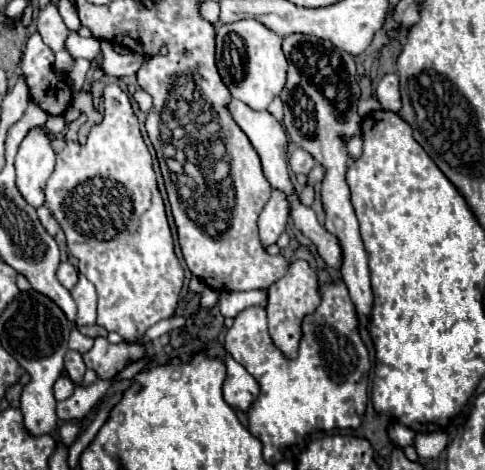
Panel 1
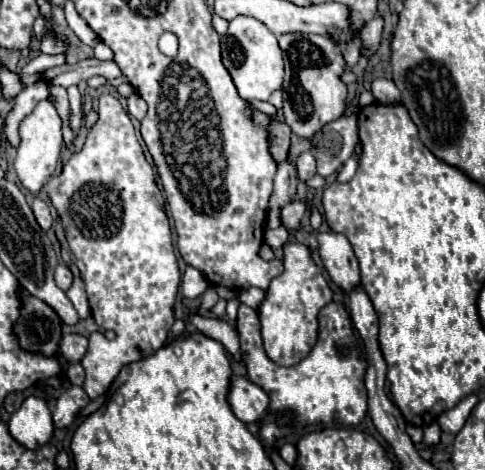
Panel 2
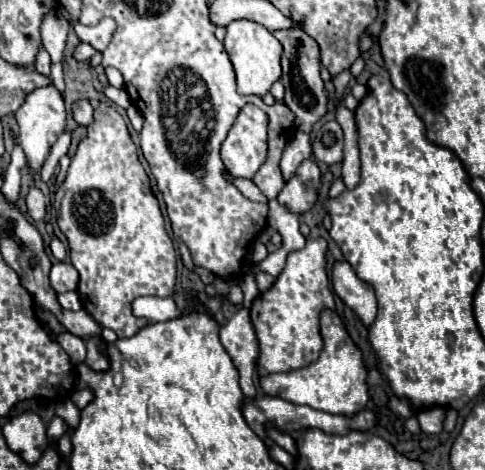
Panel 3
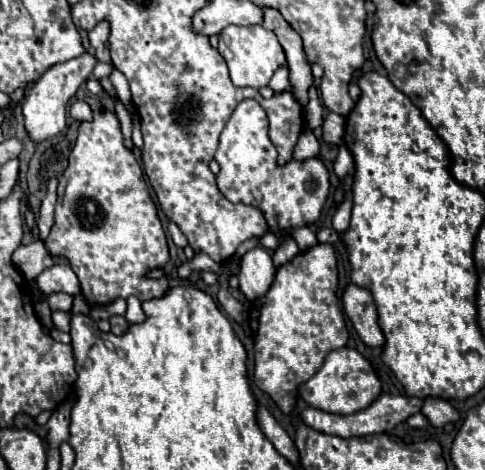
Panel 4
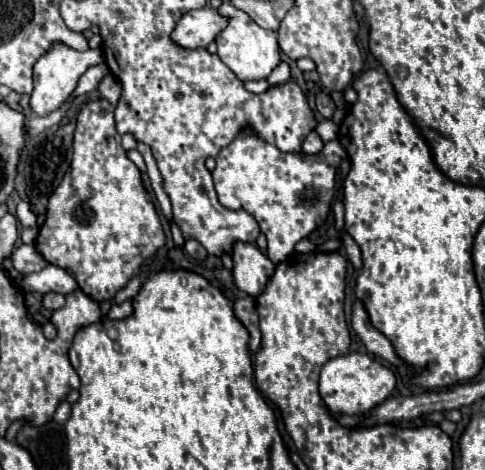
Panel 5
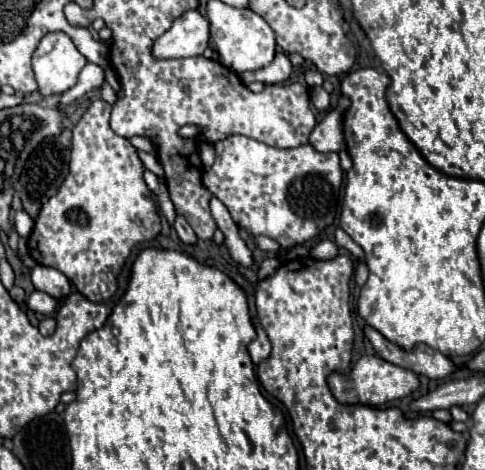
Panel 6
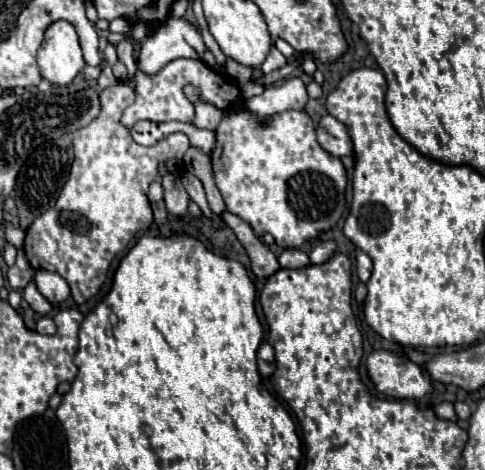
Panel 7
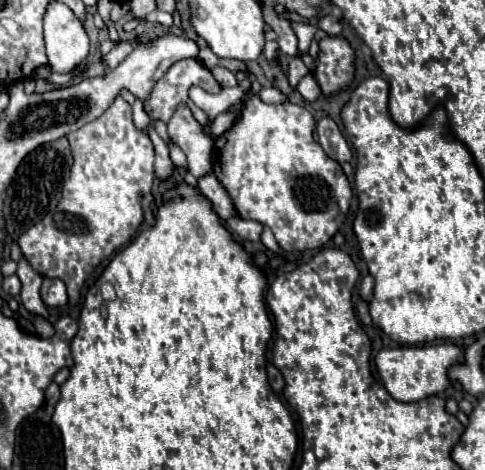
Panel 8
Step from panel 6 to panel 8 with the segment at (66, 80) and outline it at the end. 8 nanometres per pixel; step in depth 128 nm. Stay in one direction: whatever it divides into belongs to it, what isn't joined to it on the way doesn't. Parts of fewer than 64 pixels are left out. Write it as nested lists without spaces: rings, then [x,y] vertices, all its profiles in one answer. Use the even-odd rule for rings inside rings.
[[[50,4],[44,16],[44,42],[52,72],[68,74],[88,56],[88,36],[74,12],[64,4]]]

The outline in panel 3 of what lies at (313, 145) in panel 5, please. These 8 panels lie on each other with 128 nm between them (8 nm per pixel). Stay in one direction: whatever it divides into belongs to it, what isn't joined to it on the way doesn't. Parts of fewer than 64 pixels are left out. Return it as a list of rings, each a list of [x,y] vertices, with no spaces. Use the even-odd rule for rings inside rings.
[[[296,132],[288,144],[286,144],[286,150],[282,154],[282,160],[280,160],[280,172],[282,172],[282,178],[284,180],[290,180],[294,174],[296,174],[296,168],[300,166],[302,160],[310,158],[312,156],[312,146],[310,146],[310,140],[308,140],[308,134],[304,132]]]

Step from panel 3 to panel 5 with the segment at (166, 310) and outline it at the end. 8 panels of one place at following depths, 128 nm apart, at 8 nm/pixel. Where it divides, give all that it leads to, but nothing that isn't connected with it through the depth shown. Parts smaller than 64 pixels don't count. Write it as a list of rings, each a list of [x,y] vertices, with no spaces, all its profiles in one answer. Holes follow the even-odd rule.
[[[126,300],[122,304],[112,304],[112,310],[108,312],[108,318],[112,320],[122,320],[132,314],[132,300]]]

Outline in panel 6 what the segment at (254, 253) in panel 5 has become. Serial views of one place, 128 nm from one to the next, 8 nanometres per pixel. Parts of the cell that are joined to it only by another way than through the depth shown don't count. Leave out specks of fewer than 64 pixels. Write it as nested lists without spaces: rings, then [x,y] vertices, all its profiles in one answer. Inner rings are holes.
[[[212,198],[210,200],[210,210],[212,210],[212,216],[218,224],[218,228],[222,230],[224,234],[224,242],[228,246],[228,252],[232,256],[234,262],[238,262],[240,266],[246,266],[250,268],[254,264],[254,258],[252,258],[252,250],[246,246],[246,242],[242,240],[240,232],[238,232],[238,226],[234,224],[234,220],[230,218],[230,212],[224,208],[224,204],[220,204],[220,200]]]

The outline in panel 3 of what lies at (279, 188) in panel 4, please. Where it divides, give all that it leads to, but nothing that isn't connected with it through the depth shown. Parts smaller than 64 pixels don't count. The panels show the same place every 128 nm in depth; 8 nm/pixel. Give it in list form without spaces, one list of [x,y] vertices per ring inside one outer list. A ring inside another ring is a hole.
[[[246,104],[240,110],[236,124],[232,126],[232,132],[222,144],[222,160],[236,178],[252,178],[260,168],[260,164],[264,162],[264,156],[266,156],[266,114],[254,104]],[[308,158],[296,170],[296,176],[284,184],[282,192],[278,194],[278,202],[284,204],[288,210],[302,214],[310,210],[318,198],[320,188],[320,168],[316,160]]]

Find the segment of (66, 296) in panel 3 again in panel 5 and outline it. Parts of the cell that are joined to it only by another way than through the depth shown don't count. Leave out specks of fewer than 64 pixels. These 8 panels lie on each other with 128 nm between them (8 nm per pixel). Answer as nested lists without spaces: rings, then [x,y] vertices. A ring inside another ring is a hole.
[[[50,292],[42,298],[42,306],[46,306],[48,310],[58,310],[64,306],[64,296],[62,294],[56,294],[56,292]]]

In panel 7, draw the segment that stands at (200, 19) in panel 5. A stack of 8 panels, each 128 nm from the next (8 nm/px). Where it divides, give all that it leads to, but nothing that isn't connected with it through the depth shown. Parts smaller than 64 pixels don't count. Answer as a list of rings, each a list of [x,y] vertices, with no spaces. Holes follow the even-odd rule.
[[[168,18],[142,44],[138,70],[156,74],[176,58],[202,58],[206,46],[196,24],[184,18]]]

